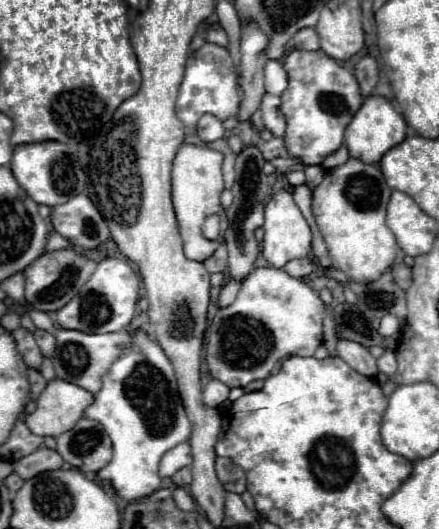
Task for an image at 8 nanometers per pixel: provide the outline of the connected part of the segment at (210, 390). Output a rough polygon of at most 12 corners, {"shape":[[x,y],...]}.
{"shape":[[210,380],[204,404],[218,408],[230,394],[224,382]]}

